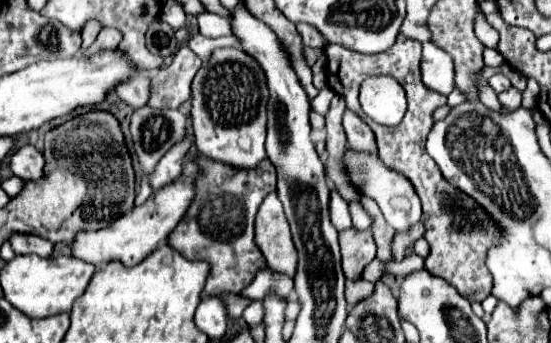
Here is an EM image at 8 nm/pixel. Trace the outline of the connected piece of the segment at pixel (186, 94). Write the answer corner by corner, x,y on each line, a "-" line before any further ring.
181,45
171,63
159,69
151,79
151,107
181,107
191,97
191,81
201,67
201,59

